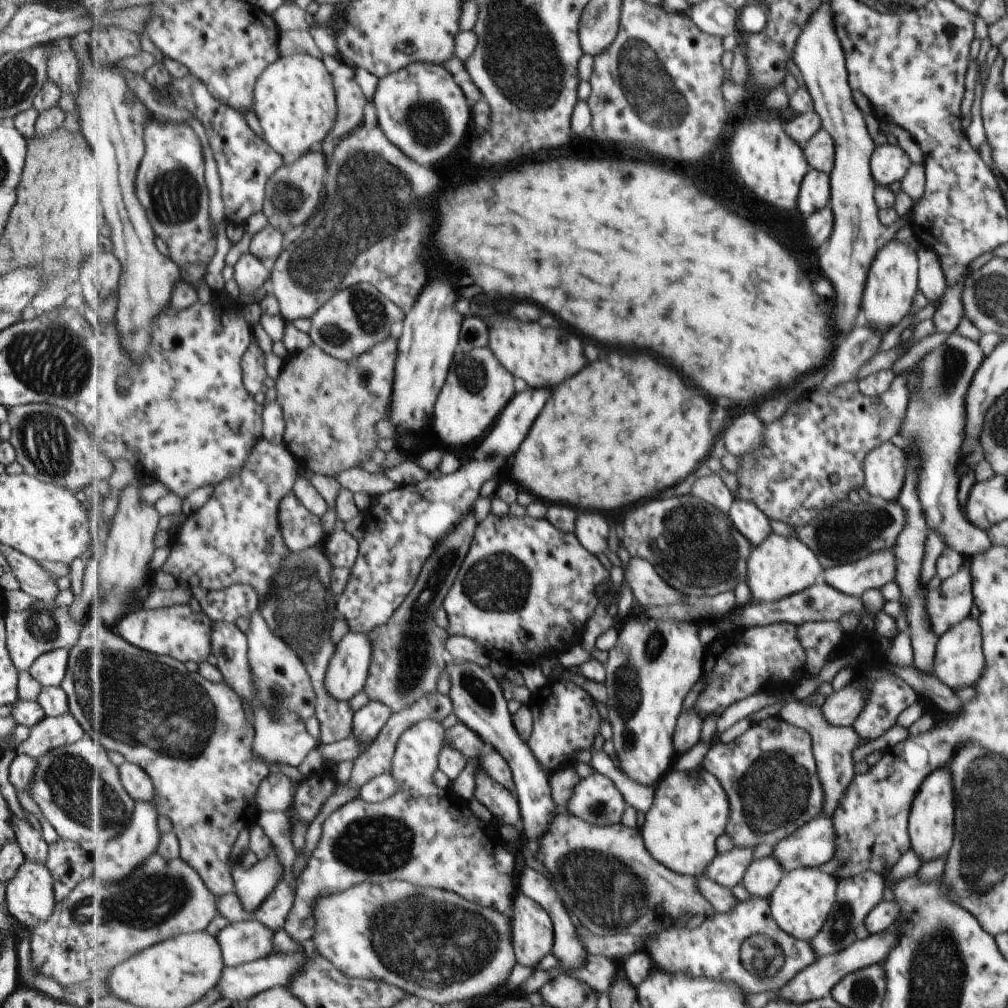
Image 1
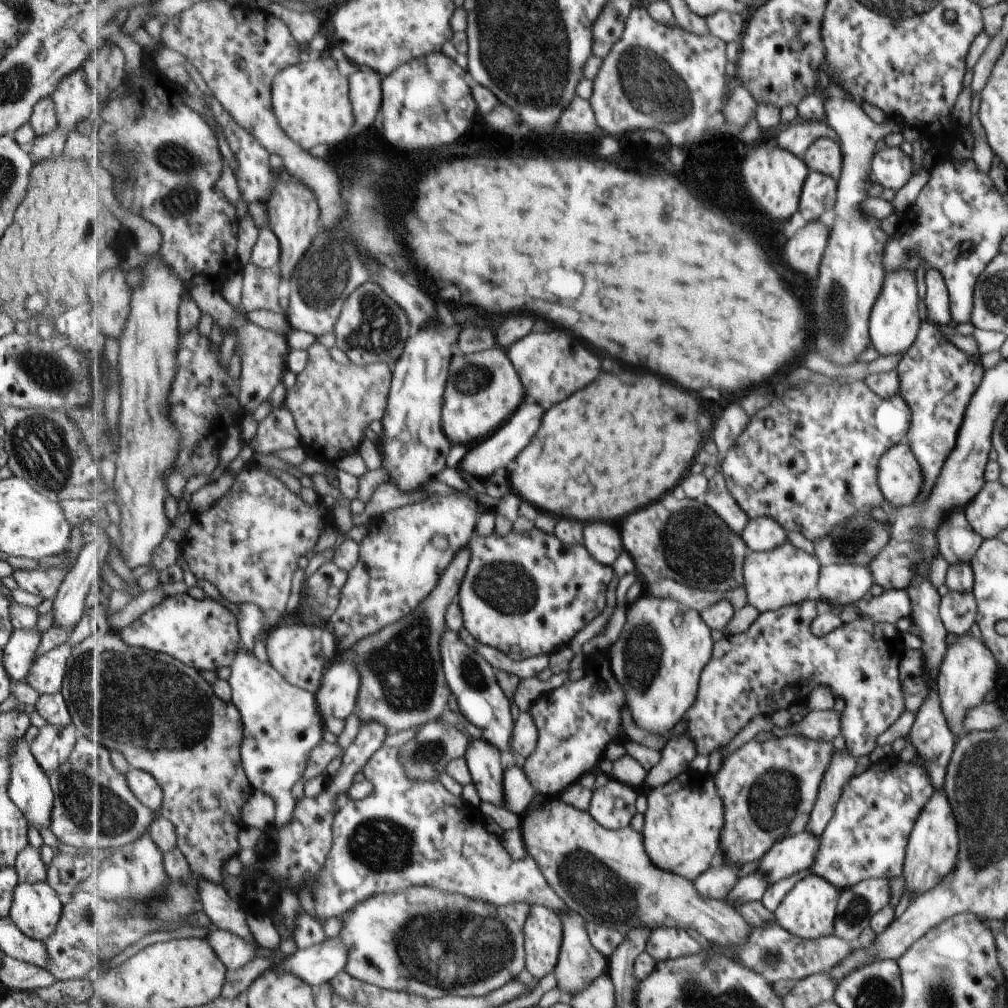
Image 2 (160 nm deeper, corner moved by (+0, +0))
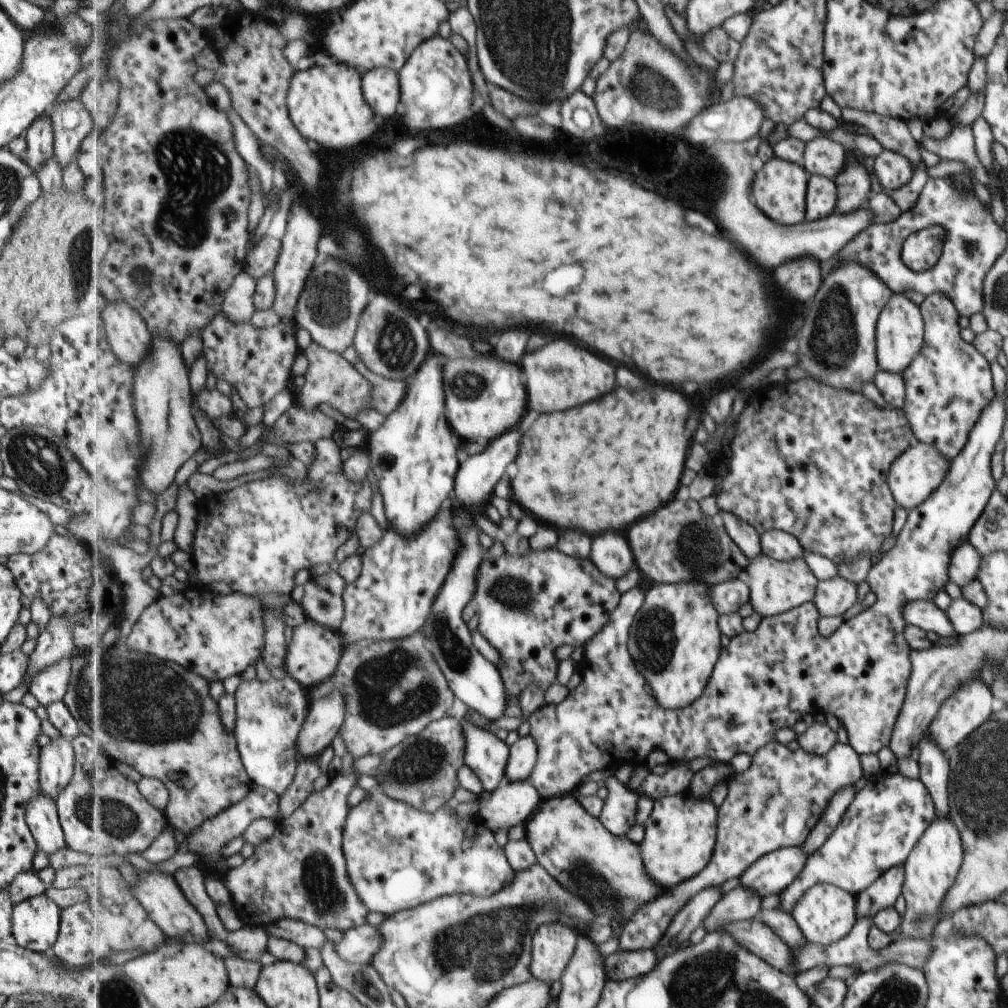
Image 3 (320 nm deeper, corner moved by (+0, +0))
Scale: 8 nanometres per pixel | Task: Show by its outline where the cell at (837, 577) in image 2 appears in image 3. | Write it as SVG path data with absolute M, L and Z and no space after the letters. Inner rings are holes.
M837 574L829 580L818 581L812 602L819 617L834 617L841 616L855 603L855 596L856 586Z

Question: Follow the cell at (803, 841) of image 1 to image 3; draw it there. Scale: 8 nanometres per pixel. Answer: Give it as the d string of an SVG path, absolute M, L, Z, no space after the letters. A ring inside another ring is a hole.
M783 847L767 853L765 856L758 858L753 866L750 866L745 873L739 878L741 886L753 889L755 894L760 898L771 894L779 894L786 886L789 886L793 879L799 875L805 868L807 854L802 847Z

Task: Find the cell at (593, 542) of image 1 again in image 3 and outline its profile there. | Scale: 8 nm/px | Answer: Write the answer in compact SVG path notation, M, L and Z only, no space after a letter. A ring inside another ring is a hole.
M607 532L595 538L590 559L603 574L617 580L630 569L636 568L634 550L627 537L617 532Z

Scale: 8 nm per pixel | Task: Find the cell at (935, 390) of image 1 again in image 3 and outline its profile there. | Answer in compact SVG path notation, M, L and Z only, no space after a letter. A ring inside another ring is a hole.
M967 541L962 542L951 556L950 579L960 588L977 578L981 566L981 558L978 551Z

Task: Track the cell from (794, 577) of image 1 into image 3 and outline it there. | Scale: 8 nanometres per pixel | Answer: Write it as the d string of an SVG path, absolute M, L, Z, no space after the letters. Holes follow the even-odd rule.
M763 554L751 560L747 572L750 580L750 604L753 612L760 617L773 617L794 609L799 605L812 602L814 593L817 592L818 580L803 559L792 561L779 561Z

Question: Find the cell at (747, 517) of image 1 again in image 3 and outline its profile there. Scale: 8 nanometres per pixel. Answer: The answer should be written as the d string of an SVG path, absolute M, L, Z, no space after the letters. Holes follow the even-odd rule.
M771 529L767 532L762 532L759 536L763 555L779 561L803 559L804 550L799 541L785 531Z

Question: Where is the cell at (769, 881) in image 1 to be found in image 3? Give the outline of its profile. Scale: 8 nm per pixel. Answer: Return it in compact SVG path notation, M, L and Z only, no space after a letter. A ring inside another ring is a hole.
M739 885L729 891L715 905L711 914L705 919L707 932L719 931L734 922L758 918L760 896L753 889Z

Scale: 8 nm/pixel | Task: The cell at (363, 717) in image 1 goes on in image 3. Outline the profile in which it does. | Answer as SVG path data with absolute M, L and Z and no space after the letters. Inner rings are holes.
M355 770L351 775L339 774L331 780L327 788L311 793L311 796L288 819L279 823L274 838L263 841L241 866L230 870L225 882L232 894L233 905L240 915L246 914L249 920L263 924L297 919L323 930L329 928L339 930L343 934L366 924L367 914L371 911L352 883L344 850L346 822L351 807L348 800L360 776ZM255 905L259 906L261 916L255 916Z

